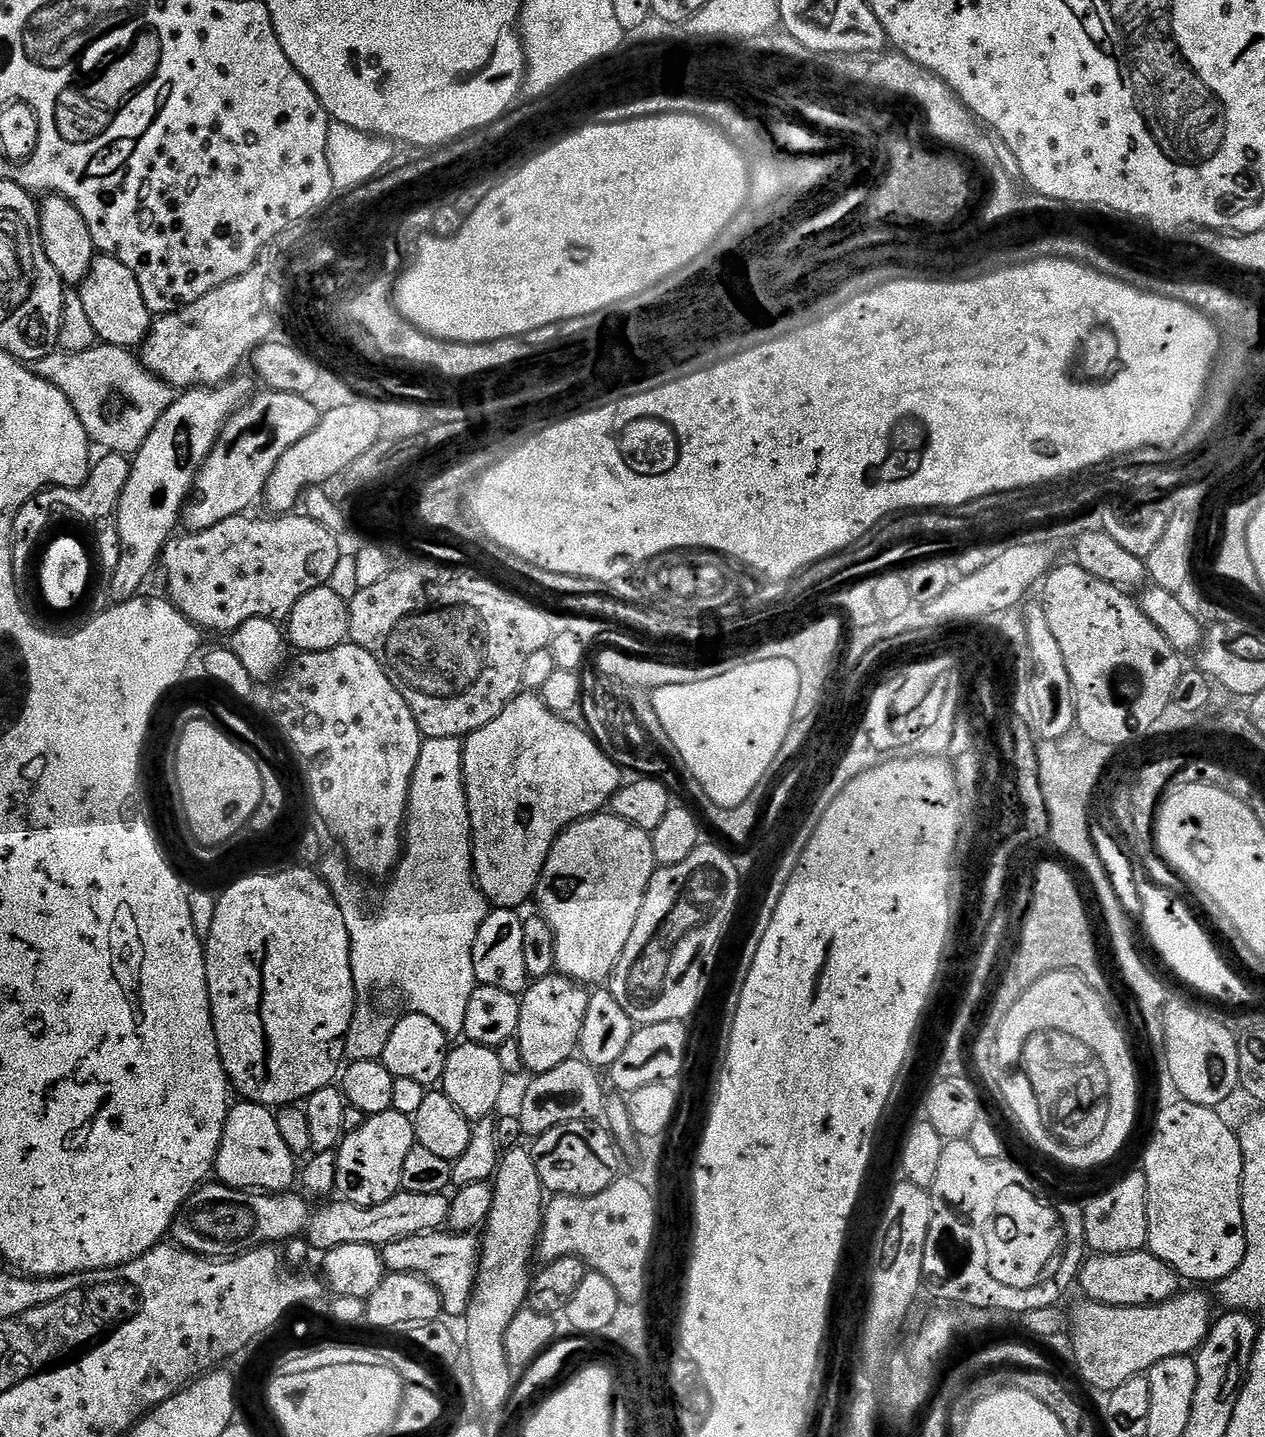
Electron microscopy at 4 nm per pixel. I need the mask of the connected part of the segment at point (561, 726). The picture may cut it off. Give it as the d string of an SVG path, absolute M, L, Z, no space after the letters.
M521 694L510 701L506 710L502 710L502 714L498 714L498 718L494 718L494 722L490 722L490 726L482 726L482 730L474 730L463 741L464 789L468 795L468 813L472 827L472 871L476 883L480 885L480 891L484 893L484 897L488 899L488 903L493 909L523 909L523 904L527 900L529 903L536 895L536 887L540 881L540 875L544 872L546 858L550 854L554 842L560 837L560 833L572 824L577 824L580 820L597 815L601 810L607 809L612 797L622 787L622 779L620 780L622 769L614 764L609 756L605 756L602 749L596 747L591 733L585 731L579 723L577 723L578 725L571 724L570 721L571 719L550 711L539 695Z

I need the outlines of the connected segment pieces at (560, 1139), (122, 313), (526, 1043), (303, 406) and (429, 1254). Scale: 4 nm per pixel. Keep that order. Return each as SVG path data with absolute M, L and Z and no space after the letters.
M595 1120L566 1122L546 1130L546 1134L535 1137L530 1151L537 1164L541 1186L556 1196L593 1196L602 1194L621 1175L621 1153L616 1141L603 1123Z
M97 255L90 266L90 274L78 285L78 291L82 298L82 306L86 309L86 314L90 317L96 331L97 341L105 344L112 344L114 347L122 347L129 350L136 350L141 347L147 338L154 321L154 313L146 306L142 298L142 286L138 286L138 278L117 256Z
M553 974L529 983L528 989L519 997L520 1017L515 1039L520 1040L520 1060L529 1068L529 1073L539 1074L546 1070L554 1070L554 1066L562 1066L562 1062L573 1059L577 1055L582 1034L582 1018L586 1018L586 1002L589 993L585 985L577 984L569 976Z
M262 392L225 420L211 456L196 474L196 487L184 506L182 524L187 531L210 530L210 526L218 526L218 522L226 522L226 518L245 515L248 507L263 497L266 482L274 466L278 466L278 458L320 424L321 409L316 409L307 395Z
M443 1231L423 1232L385 1244L382 1249L384 1267L388 1272L412 1272L415 1276L422 1276L430 1281L440 1295L443 1315L460 1318L468 1309L468 1301L476 1285L481 1241L472 1234L444 1235Z

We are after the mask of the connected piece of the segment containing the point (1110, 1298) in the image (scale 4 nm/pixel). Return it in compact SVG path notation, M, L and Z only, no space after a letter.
M1141 1250L1126 1254L1092 1254L1080 1266L1078 1288L1094 1304L1109 1304L1115 1308L1142 1308L1162 1304L1177 1295L1178 1277L1169 1264L1162 1262L1153 1252Z

